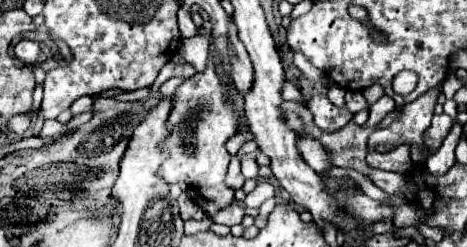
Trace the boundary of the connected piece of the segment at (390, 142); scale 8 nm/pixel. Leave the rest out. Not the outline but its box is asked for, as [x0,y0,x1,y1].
[369,86,441,156]

